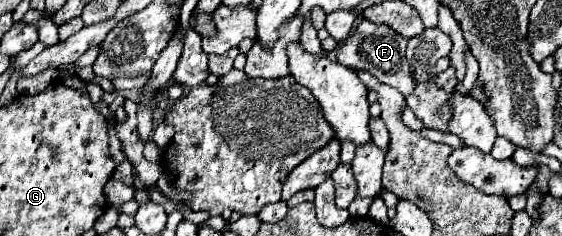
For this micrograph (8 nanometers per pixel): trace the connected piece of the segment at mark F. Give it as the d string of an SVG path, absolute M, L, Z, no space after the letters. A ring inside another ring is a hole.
M362 19L362 23L356 27L352 37L346 37L344 41L338 41L338 61L346 67L358 69L358 71L368 71L374 77L378 77L382 83L396 87L402 95L408 95L414 89L414 81L410 75L410 63L406 59L406 45L408 39L398 35L386 25L376 25L370 23L368 19Z

